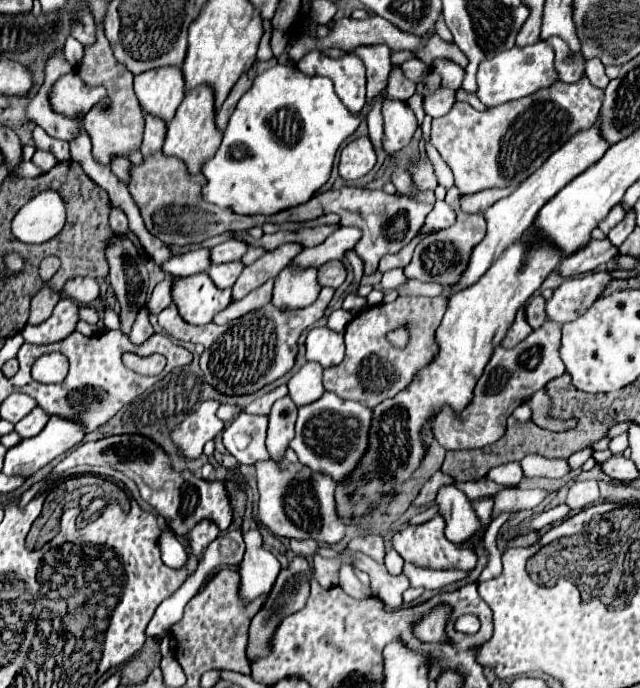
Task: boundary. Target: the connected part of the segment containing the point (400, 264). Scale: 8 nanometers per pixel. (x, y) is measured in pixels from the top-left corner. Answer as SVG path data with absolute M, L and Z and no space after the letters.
M416 236L416 238L414 238L408 246L404 246L400 252L384 256L384 258L380 260L378 270L384 274L384 272L388 272L388 270L392 270L392 268L404 268L404 266L408 266L408 262L410 262L410 258L412 258L412 246L414 246L416 242L420 242L420 236Z

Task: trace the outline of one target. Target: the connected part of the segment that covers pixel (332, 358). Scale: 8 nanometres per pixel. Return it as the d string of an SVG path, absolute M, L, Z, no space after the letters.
M322 326L322 328L312 328L306 336L306 358L310 362L318 362L322 368L330 368L336 366L344 360L344 336Z

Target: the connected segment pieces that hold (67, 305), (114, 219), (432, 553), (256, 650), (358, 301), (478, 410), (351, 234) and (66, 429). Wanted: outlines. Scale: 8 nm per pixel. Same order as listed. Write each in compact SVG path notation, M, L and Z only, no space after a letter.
M62 297L46 322L37 326L26 324L21 334L28 344L52 344L70 336L78 320L78 304L72 298Z
M112 208L110 212L110 226L112 226L112 232L116 236L128 236L128 220L126 220L126 214L118 208Z
M440 516L428 520L426 524L420 526L406 526L404 530L396 532L392 538L392 546L394 550L412 564L424 566L424 568L434 568L434 570L446 570L446 568L458 568L458 570L472 570L476 566L476 546L480 544L482 534L474 536L470 542L466 542L462 546L450 544L444 538L444 520Z
M294 556L294 560L290 562L290 566L286 570L280 572L272 592L268 594L268 602L262 606L260 614L256 614L252 618L252 624L250 624L250 638L248 638L248 648L246 648L246 654L248 658L258 658L262 654L268 654L270 650L270 640L272 640L272 634L276 630L276 626L292 612L298 612L300 608L304 608L306 604L306 598L310 594L310 586L308 586L308 580L312 578L312 568L310 568L310 562L302 556Z
M356 290L354 292L350 292L346 298L344 298L344 304L342 304L342 308L344 310L354 310L354 308L362 308L366 304L366 298L360 298L360 296L356 296Z
M546 320L540 328L532 330L518 346L512 350L496 348L484 368L484 374L476 382L474 398L462 412L452 412L452 408L444 406L434 422L432 422L432 434L438 440L438 444L446 450L472 450L472 448L484 448L488 444L494 444L498 438L504 436L506 420L510 418L512 410L520 406L526 398L528 406L532 408L532 418L540 428L548 428L554 432L564 432L576 426L576 420L554 420L548 416L550 410L550 398L546 390L548 380L564 374L564 364L560 362L560 356L556 354L556 346L560 346L560 324Z
M340 226L340 230L332 232L328 236L328 240L324 240L320 246L314 246L312 250L302 250L292 264L300 266L300 268L308 268L308 266L322 266L324 262L330 260L342 260L346 256L348 250L352 250L358 240L362 238L360 228L356 226Z
M50 416L46 428L34 436L22 440L18 446L6 452L2 472L6 476L32 476L36 470L52 462L56 456L68 452L82 442L86 426L60 416Z

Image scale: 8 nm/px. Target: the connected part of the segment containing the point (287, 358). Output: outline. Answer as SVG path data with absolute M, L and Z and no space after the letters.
M322 288L316 302L304 310L288 312L276 308L272 302L244 314L242 318L224 324L224 326L192 326L184 322L174 304L160 312L160 326L174 336L176 340L188 340L194 344L204 344L204 354L200 356L200 370L204 372L204 380L226 396L244 396L256 394L260 388L272 384L292 370L296 354L298 354L298 338L308 328L314 326L322 316L326 306L334 296L332 288Z

